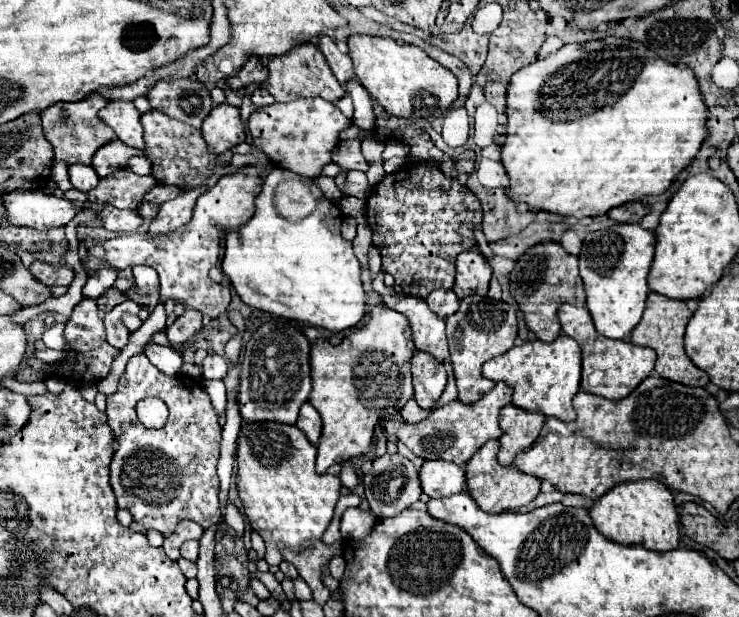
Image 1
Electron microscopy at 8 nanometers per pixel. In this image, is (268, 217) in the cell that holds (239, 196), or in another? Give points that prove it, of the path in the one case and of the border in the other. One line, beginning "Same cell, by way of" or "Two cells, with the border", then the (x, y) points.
Two cells, with the border (220, 265), (223, 234), (226, 230), (241, 228), (252, 218), (255, 212), (256, 198), (262, 193), (265, 175)

